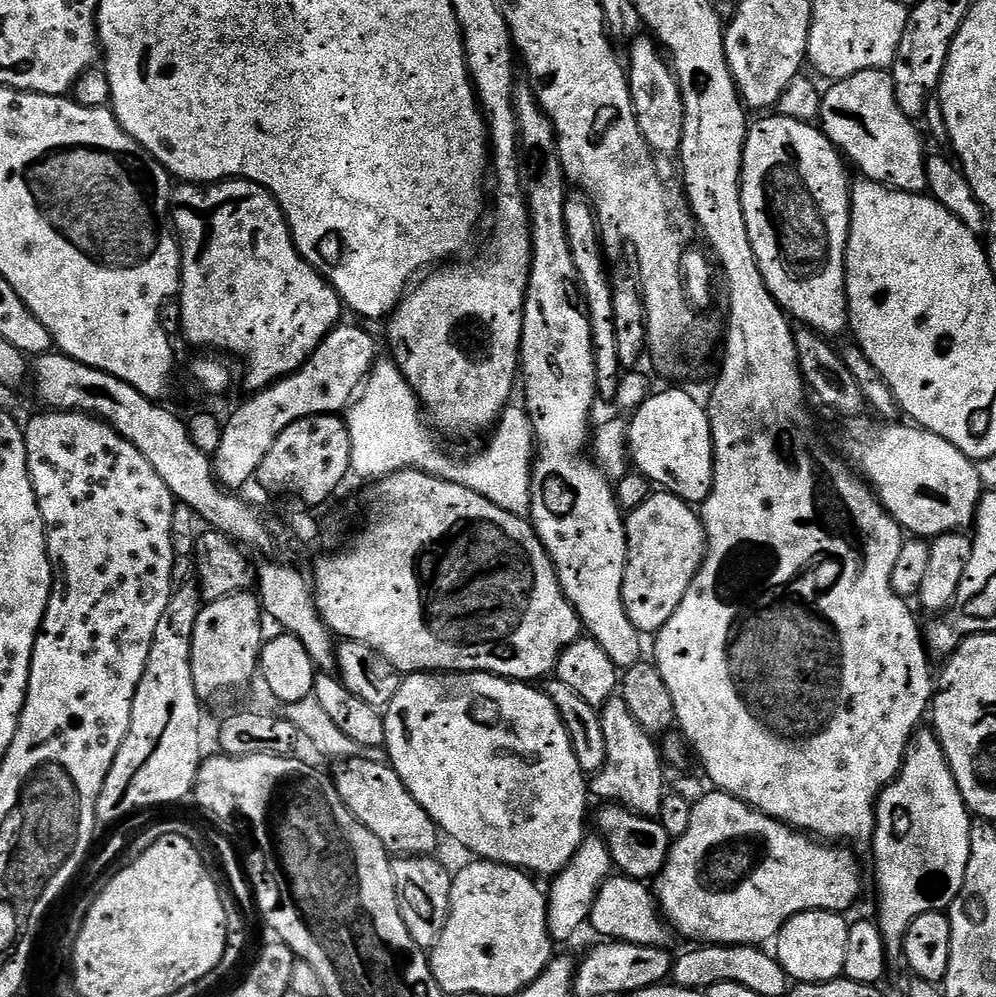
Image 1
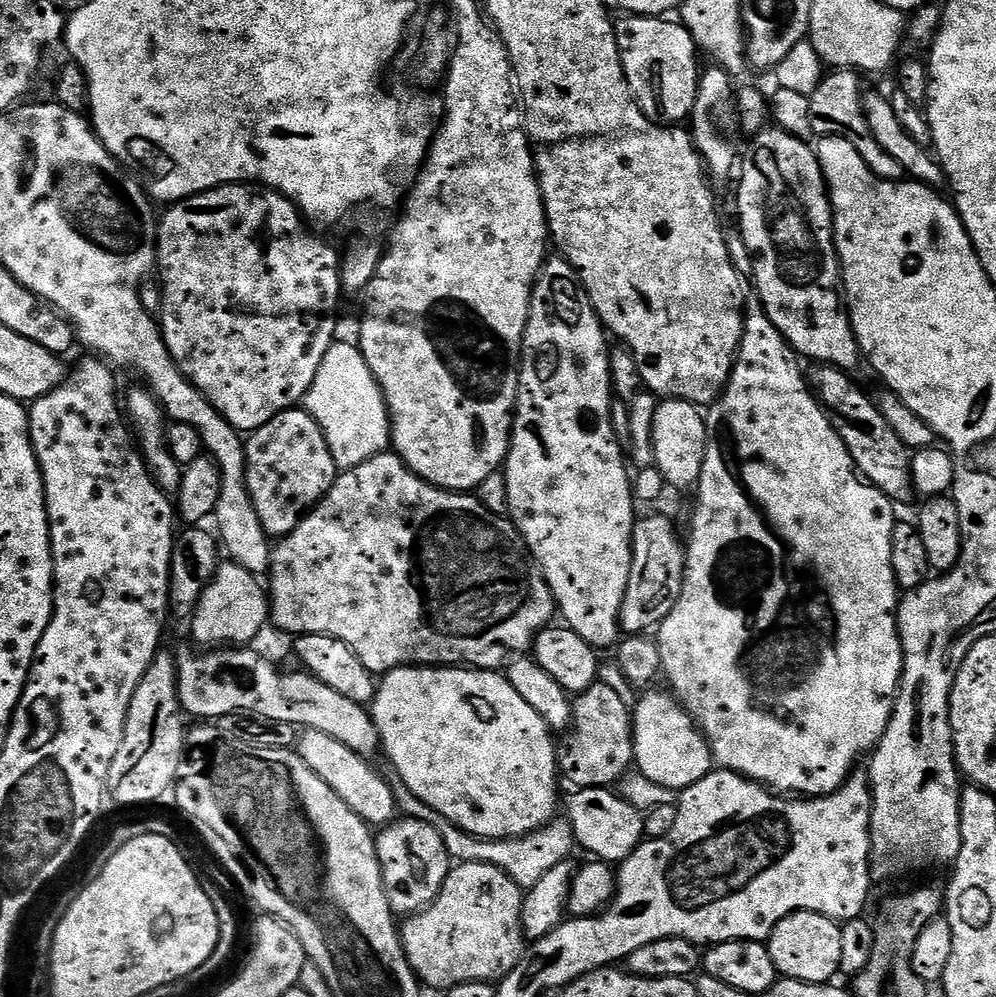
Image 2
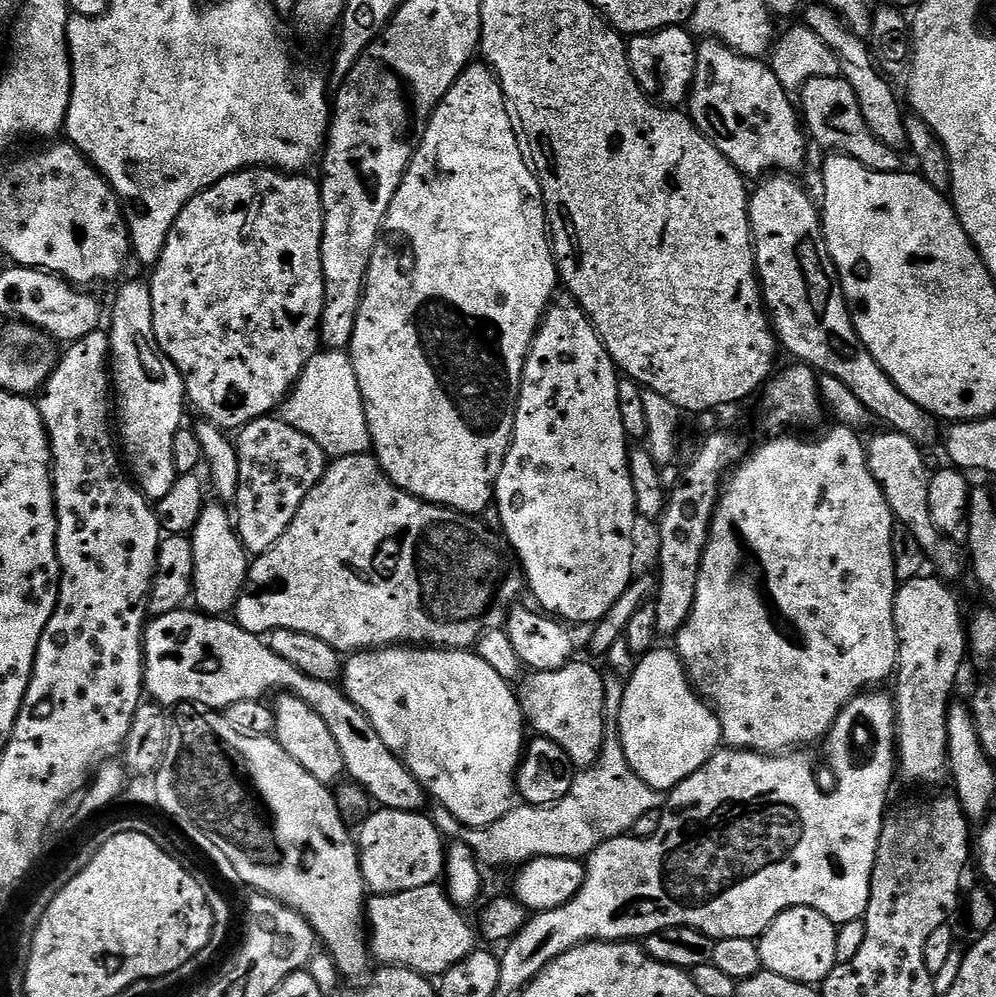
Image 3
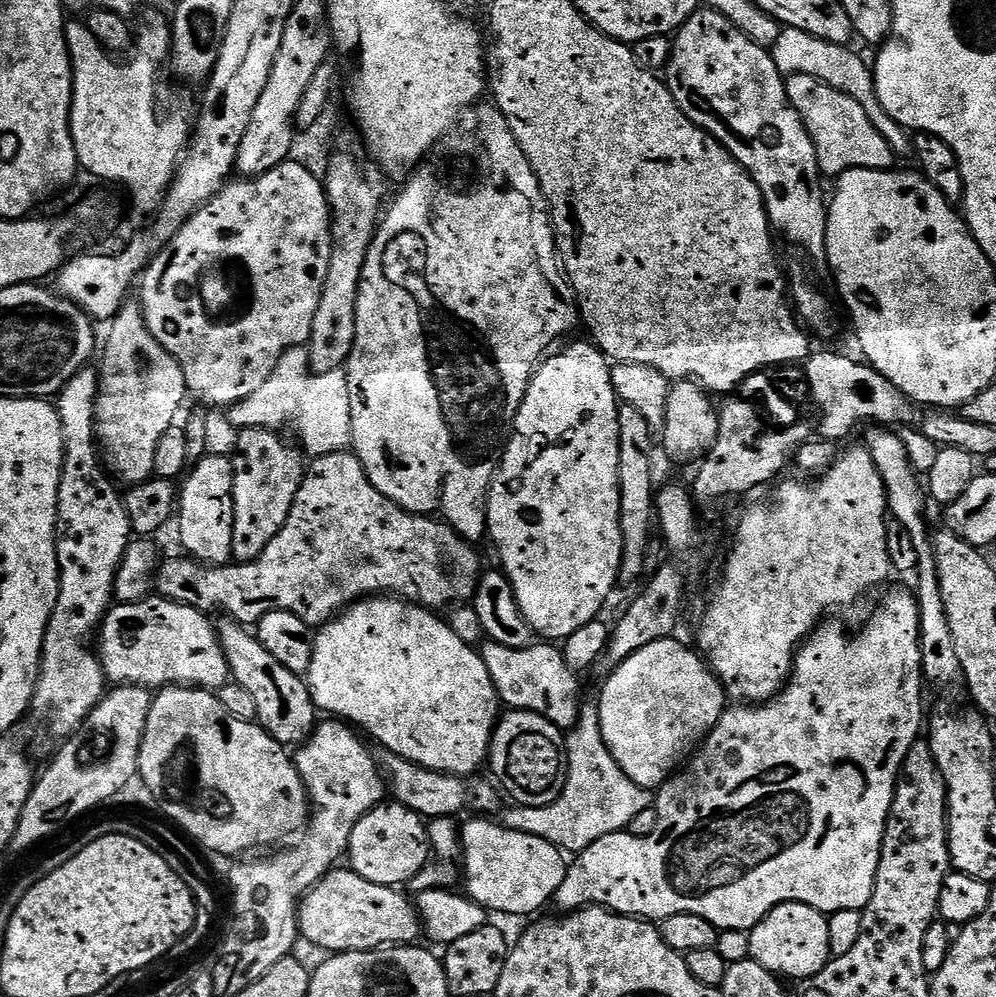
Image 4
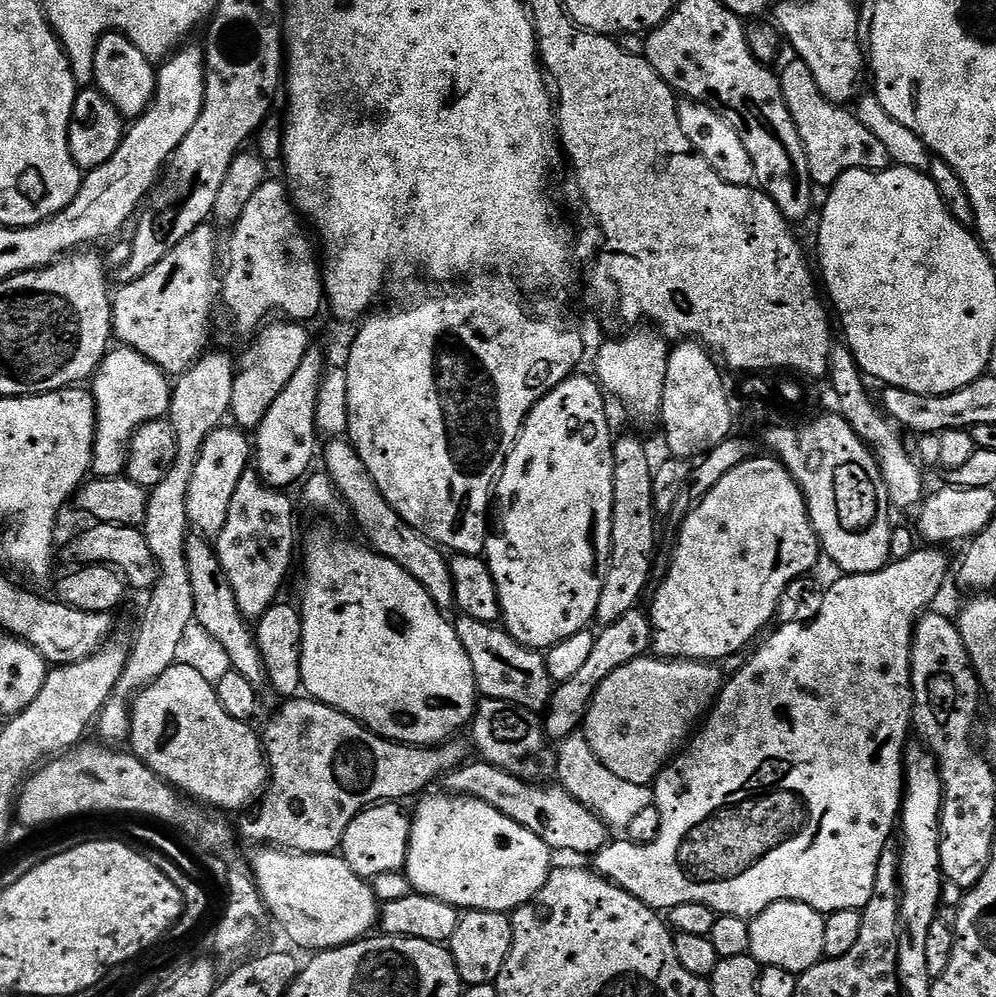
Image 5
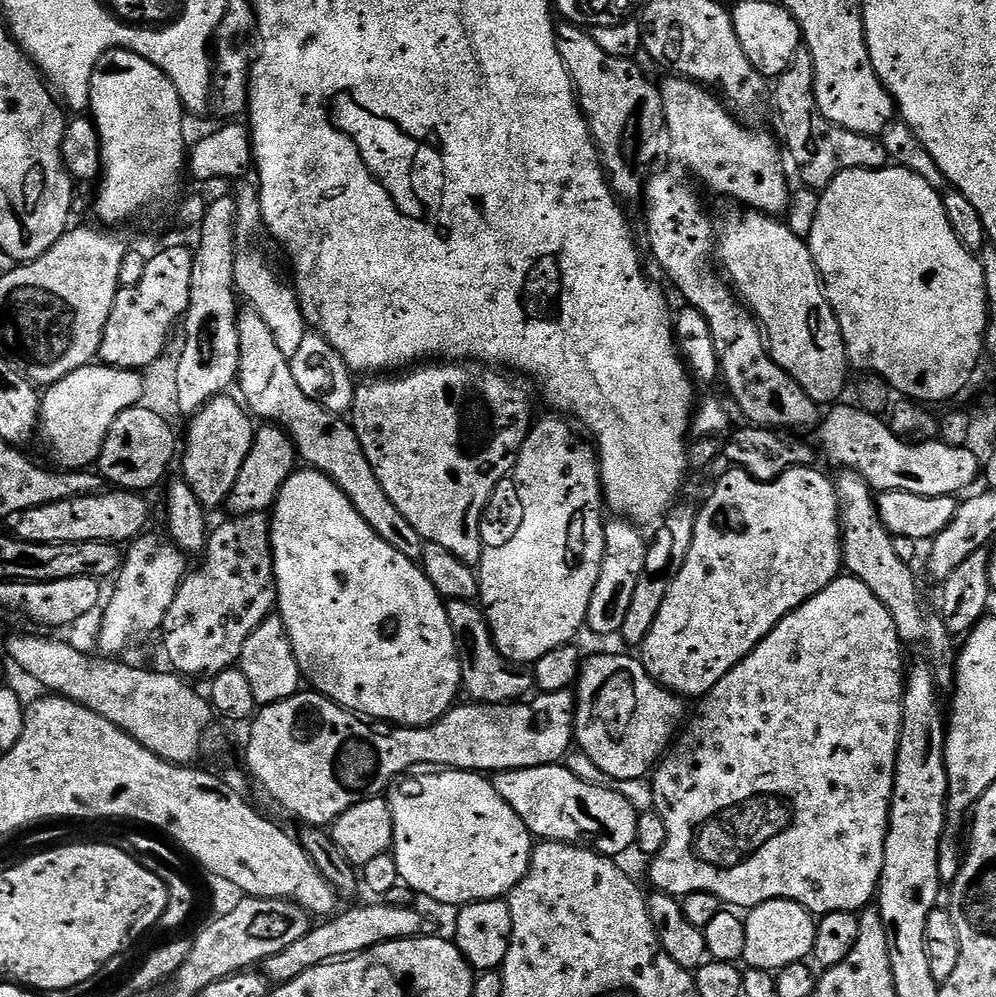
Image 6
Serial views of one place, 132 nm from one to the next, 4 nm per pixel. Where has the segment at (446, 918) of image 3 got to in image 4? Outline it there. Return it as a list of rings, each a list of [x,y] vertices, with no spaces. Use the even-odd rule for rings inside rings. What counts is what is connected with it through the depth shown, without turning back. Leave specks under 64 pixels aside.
[[[340,866],[320,879],[300,902],[300,935],[306,941],[325,948],[325,953],[368,952],[385,946],[412,946],[421,939],[422,925],[415,903],[403,891],[366,882],[356,872]]]

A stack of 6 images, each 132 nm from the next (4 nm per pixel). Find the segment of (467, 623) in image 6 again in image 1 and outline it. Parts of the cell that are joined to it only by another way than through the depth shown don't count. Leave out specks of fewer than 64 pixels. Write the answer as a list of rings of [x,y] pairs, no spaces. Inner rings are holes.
[[[621,698],[611,701],[603,709],[600,722],[602,734],[606,734],[606,746],[611,754],[599,772],[590,780],[590,792],[593,797],[601,796],[602,801],[611,802],[628,809],[634,815],[659,817],[664,788],[665,761],[659,747],[652,745],[653,737],[635,720],[629,706]]]

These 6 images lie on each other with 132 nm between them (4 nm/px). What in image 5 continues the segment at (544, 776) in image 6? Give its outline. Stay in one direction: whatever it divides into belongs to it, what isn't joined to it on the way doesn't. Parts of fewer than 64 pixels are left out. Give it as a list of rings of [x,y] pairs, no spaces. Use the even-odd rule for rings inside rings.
[[[465,762],[443,777],[442,784],[448,787],[445,789],[457,796],[469,796],[494,806],[494,810],[506,814],[506,818],[514,818],[514,822],[526,826],[526,830],[538,834],[538,838],[553,850],[561,848],[564,852],[595,854],[610,842],[608,825],[587,806],[578,803],[565,788],[551,788],[552,784],[548,782],[528,783],[492,764],[477,763]]]

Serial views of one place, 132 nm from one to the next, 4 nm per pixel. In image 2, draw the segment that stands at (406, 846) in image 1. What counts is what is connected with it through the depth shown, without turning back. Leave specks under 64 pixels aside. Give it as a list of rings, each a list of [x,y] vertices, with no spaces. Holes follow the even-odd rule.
[[[306,728],[299,733],[298,751],[302,762],[306,762],[306,766],[310,766],[310,770],[314,770],[314,774],[318,774],[318,778],[322,778],[322,782],[326,782],[326,786],[330,786],[330,790],[334,790],[334,794],[338,794],[365,824],[387,826],[397,819],[396,796],[391,786],[368,765],[371,763],[365,757],[354,754],[350,746],[342,746],[338,738],[322,734],[322,730]]]

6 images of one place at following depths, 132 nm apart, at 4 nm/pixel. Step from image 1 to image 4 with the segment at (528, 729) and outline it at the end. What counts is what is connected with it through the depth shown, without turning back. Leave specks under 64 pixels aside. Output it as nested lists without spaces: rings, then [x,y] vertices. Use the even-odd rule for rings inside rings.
[[[377,594],[357,600],[356,603],[348,605],[336,619],[328,621],[315,633],[316,645],[306,683],[308,692],[321,713],[328,712],[324,714],[332,718],[339,718],[352,726],[360,724],[359,731],[361,733],[369,732],[381,744],[379,747],[383,751],[392,752],[395,756],[401,756],[403,760],[409,760],[412,764],[429,768],[435,772],[472,778],[479,773],[476,771],[480,767],[485,767],[486,761],[489,759],[492,732],[495,730],[497,719],[502,712],[500,695],[496,692],[494,682],[490,678],[490,670],[486,670],[486,662],[481,658],[479,651],[473,645],[462,642],[462,638],[458,638],[458,634],[454,634],[454,630],[448,625],[447,619],[440,617],[439,620],[436,616],[439,615],[435,611],[422,608],[418,604],[397,598],[392,594]]]

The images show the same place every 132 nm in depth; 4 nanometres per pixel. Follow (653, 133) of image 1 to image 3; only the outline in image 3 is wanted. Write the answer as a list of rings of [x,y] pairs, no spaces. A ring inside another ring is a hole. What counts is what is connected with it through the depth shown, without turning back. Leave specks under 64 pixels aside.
[[[683,27],[660,29],[633,36],[627,43],[628,60],[646,96],[663,107],[676,108],[687,101],[696,65],[697,43]]]

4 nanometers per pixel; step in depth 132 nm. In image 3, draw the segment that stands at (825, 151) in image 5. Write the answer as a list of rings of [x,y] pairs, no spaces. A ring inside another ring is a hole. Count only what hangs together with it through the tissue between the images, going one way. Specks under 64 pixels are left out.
[[[843,76],[810,78],[798,92],[798,108],[811,143],[819,144],[829,153],[854,158],[875,172],[901,171],[901,153],[887,148],[878,142],[878,138],[874,138],[874,134],[870,134],[862,118],[862,110],[858,110],[858,98],[854,90],[850,90],[850,82],[846,82]]]

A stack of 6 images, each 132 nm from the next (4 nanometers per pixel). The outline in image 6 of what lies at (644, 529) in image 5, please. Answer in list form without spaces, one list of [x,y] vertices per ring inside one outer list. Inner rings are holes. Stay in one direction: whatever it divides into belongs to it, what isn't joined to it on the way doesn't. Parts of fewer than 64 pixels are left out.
[[[612,518],[604,525],[604,553],[602,570],[598,570],[598,583],[594,594],[590,594],[588,607],[587,631],[596,636],[615,637],[622,630],[622,622],[630,611],[630,602],[634,599],[634,590],[642,570],[646,566],[646,554],[649,541],[639,532],[637,525],[627,518]]]

